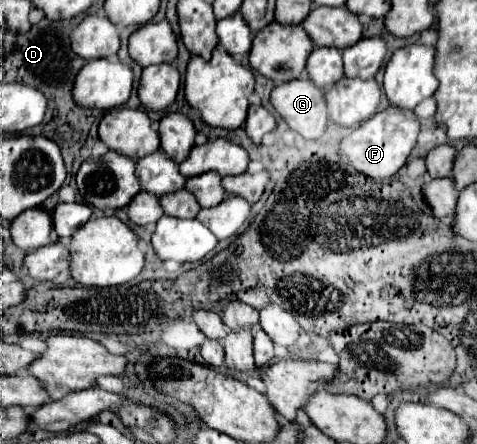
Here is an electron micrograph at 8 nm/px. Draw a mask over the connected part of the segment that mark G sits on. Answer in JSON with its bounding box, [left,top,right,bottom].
[271,79,327,139]

